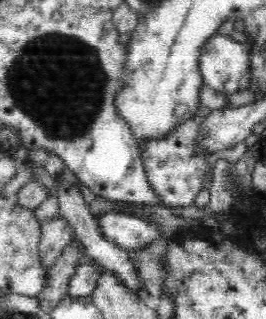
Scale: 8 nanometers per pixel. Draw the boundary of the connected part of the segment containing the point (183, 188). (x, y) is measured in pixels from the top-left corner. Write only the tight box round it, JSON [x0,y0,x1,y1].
[140,103,211,208]

